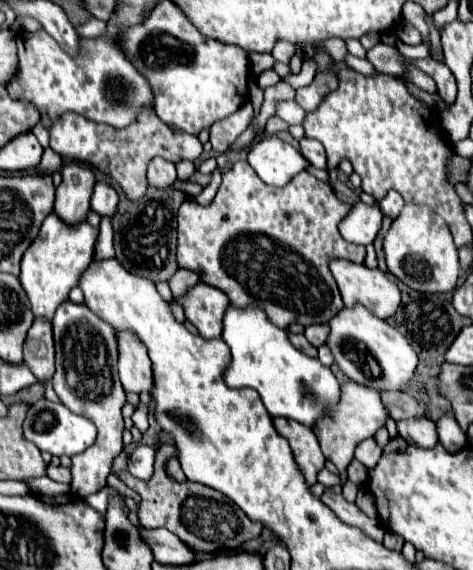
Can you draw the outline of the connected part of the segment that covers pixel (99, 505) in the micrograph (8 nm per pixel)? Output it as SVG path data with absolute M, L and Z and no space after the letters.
M103 487L103 489L99 489L99 493L93 493L91 497L85 497L85 501L95 509L95 511L99 511L103 517L105 517L105 513L107 513L107 505L109 505L109 499L111 497L119 497L121 499L121 505L123 505L123 513L129 513L129 509L127 509L127 505L125 505L125 497L117 491L117 489L113 489L113 487Z

